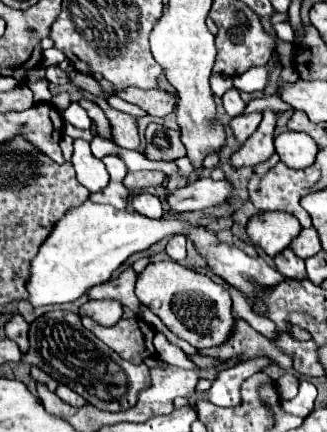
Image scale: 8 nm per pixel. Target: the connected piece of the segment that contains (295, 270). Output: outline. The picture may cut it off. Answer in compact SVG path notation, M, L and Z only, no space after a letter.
M290 248L276 254L274 256L274 262L276 262L276 270L284 276L284 278L306 278L306 268L304 268L304 260L298 258Z

